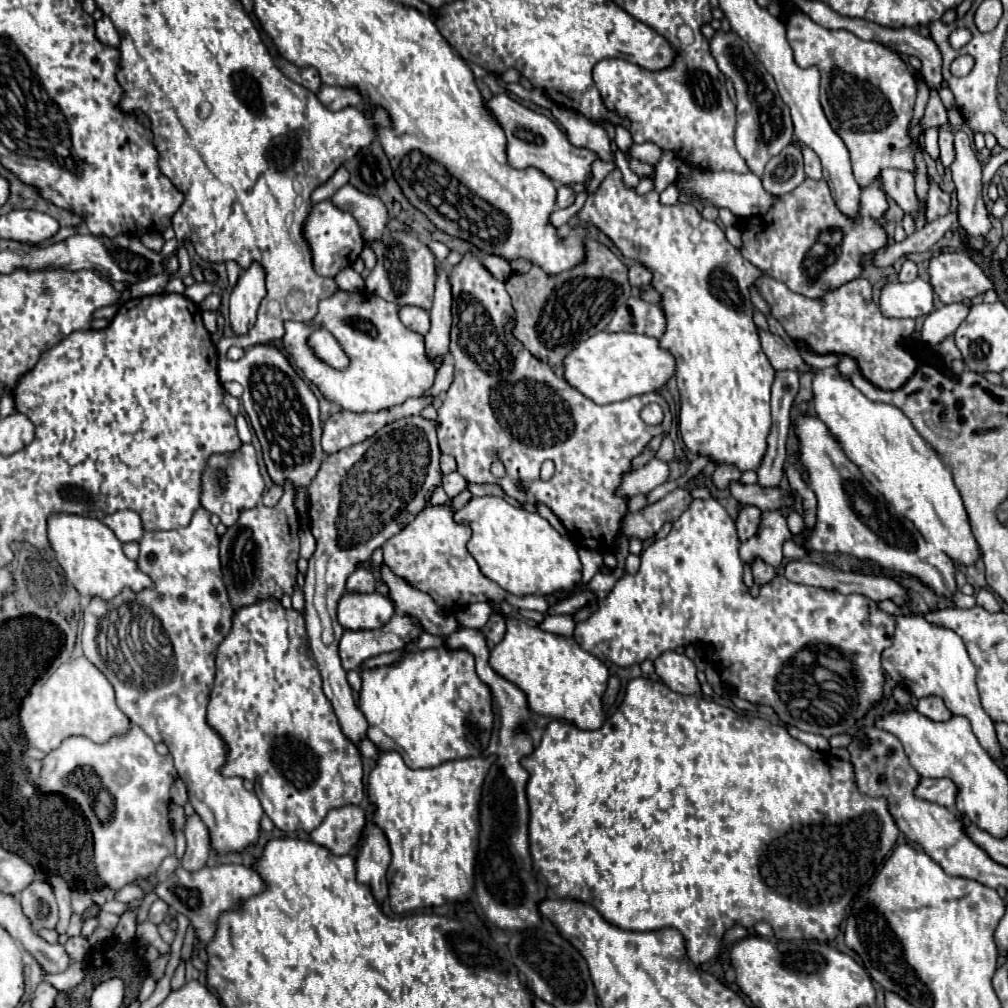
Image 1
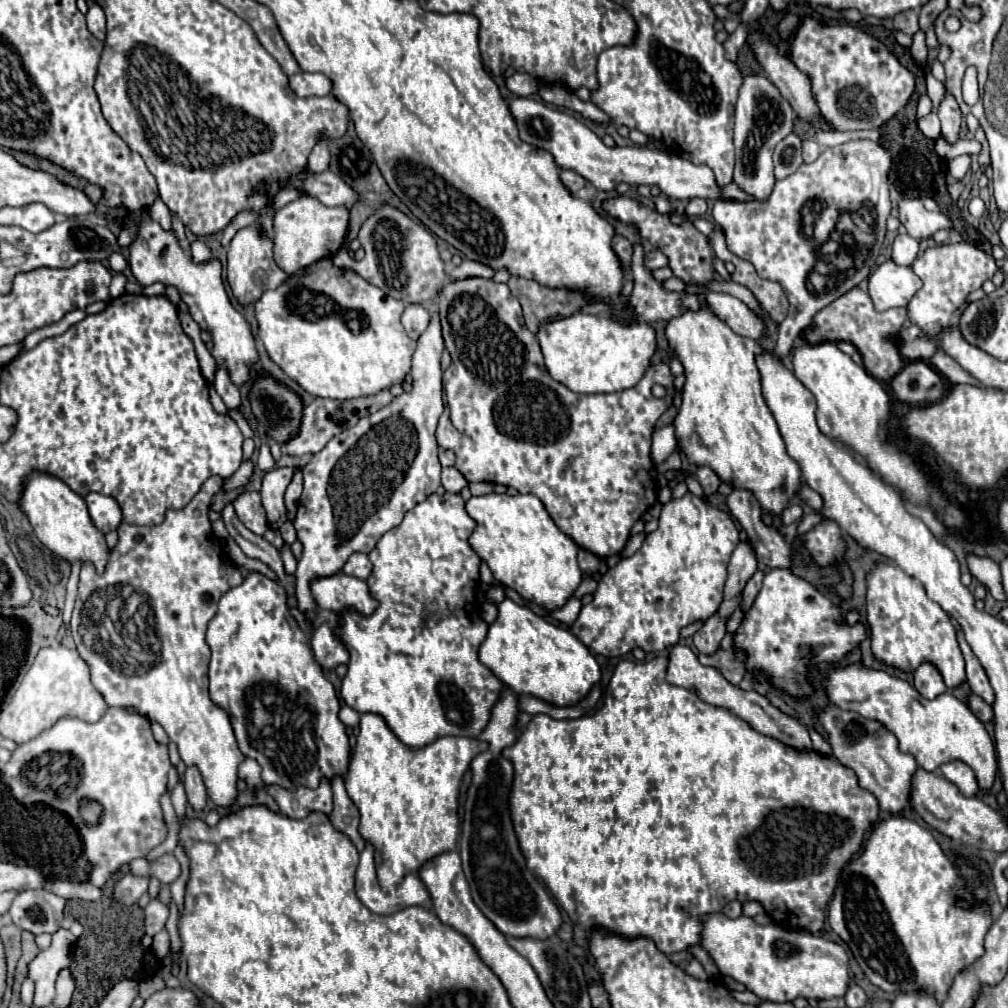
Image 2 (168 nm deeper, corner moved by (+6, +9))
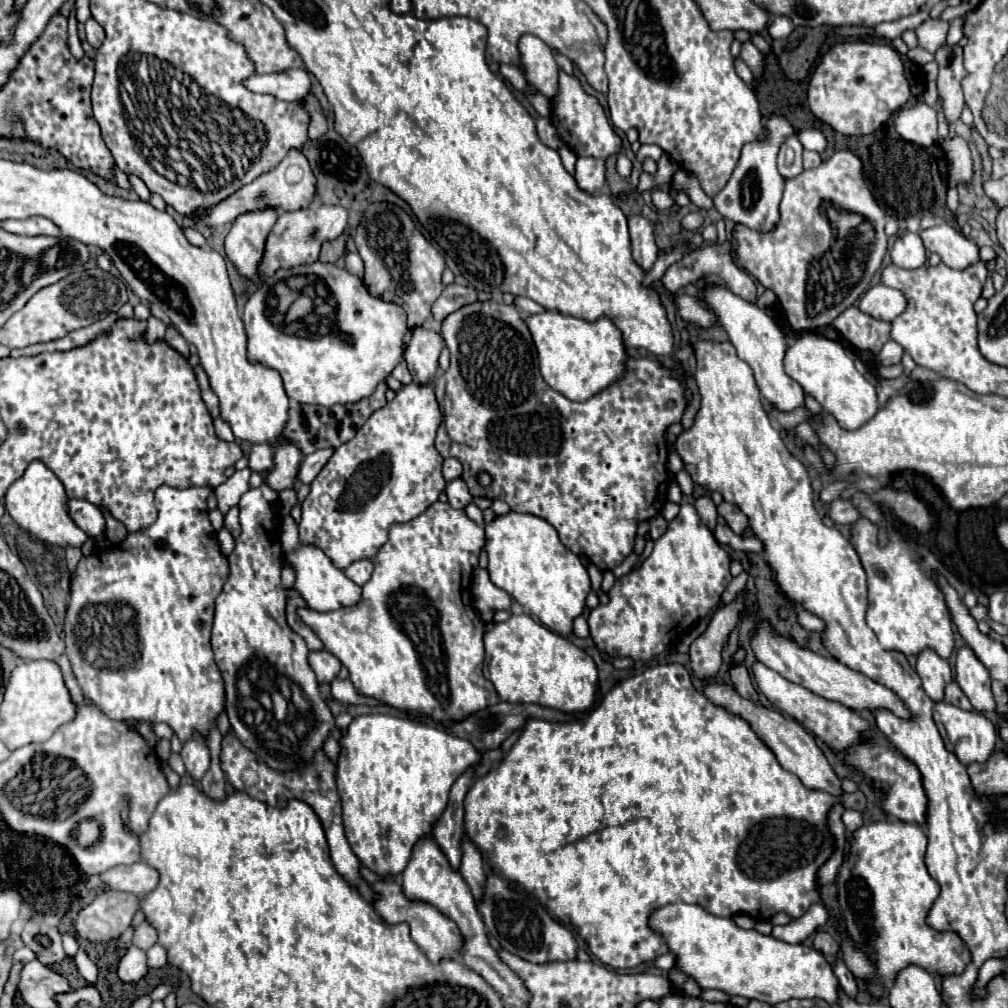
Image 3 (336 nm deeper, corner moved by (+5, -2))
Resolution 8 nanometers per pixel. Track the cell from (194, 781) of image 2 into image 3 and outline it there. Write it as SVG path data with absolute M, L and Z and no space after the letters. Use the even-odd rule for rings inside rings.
M196 737L196 739L190 739L182 745L182 761L186 765L186 771L188 775L192 777L194 783L198 783L204 773L208 771L208 765L210 765L210 753L208 753L208 747L204 743L204 739Z

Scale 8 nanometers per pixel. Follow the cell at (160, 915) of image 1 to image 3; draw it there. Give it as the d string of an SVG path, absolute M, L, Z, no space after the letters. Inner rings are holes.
M142 921L138 927L136 927L136 931L134 931L134 939L132 939L132 943L136 945L136 947L140 947L140 949L150 949L154 943L158 941L158 931L148 923L148 921Z

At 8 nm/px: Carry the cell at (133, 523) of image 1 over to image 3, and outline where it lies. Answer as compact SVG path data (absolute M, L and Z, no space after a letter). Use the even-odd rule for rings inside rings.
M70 499L68 509L74 523L78 523L78 527L82 527L82 531L88 535L88 541L82 545L82 553L84 557L88 557L96 547L96 539L104 535L106 529L104 513L86 499Z

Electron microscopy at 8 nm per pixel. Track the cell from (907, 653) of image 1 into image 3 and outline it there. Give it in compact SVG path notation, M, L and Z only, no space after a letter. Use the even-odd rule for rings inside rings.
M858 519L852 527L852 535L868 581L866 623L876 633L880 645L888 651L900 651L906 657L932 649L948 661L954 651L952 621L948 617L942 593L916 563L910 543L892 531L890 543L886 547L878 547L878 527L874 527L868 519Z

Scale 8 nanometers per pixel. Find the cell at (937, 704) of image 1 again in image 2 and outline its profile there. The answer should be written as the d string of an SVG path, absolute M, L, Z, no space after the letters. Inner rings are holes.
M925 662L915 670L915 688L925 696L925 698L937 698L939 694L943 694L947 690L943 676L939 674L939 670Z

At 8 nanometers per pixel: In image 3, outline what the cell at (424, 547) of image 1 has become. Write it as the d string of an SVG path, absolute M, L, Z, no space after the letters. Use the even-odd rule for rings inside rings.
M436 501L422 515L418 515L416 519L412 519L408 523L394 525L390 529L390 541L372 559L374 573L372 573L370 581L362 587L362 601L370 607L368 609L370 611L370 621L368 621L368 629L366 631L348 631L344 627L344 623L342 623L342 611L318 613L314 609L298 609L298 615L322 639L326 651L330 651L350 671L350 681L354 683L358 695L374 697L382 705L388 705L388 707L398 709L398 711L406 711L410 715L422 717L424 721L432 721L436 725L464 721L470 715L474 715L474 711L480 711L482 707L488 707L488 705L494 705L494 703L500 701L494 685L482 675L482 663L484 663L484 631L486 631L486 625L476 615L476 611L472 607L472 597L470 597L472 577L474 577L474 569L478 567L478 555L480 555L480 549L482 547L484 547L484 529L480 525L476 525L472 519L468 519L468 515L464 513L464 509L452 509L448 503Z

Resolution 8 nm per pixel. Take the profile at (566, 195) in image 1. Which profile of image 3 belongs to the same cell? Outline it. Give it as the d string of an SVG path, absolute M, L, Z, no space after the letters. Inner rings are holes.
M578 157L574 179L578 183L578 189L584 191L584 193L592 193L594 189L602 189L606 185L604 159Z

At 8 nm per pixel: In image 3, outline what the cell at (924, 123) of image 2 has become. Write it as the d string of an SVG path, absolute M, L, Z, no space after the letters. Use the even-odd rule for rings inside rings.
M924 103L916 107L904 107L894 115L896 131L920 147L930 147L938 139L936 111Z

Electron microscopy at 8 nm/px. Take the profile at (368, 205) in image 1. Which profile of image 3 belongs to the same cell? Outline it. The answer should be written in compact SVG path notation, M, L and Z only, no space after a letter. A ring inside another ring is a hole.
M292 149L272 171L260 175L250 185L230 195L222 203L218 203L218 207L212 207L210 211L200 213L200 219L202 223L208 223L208 225L226 225L226 223L234 223L234 219L242 213L262 211L268 207L278 209L278 211L296 211L296 209L308 207L314 201L316 193L318 193L318 181L310 169L308 159L300 151Z

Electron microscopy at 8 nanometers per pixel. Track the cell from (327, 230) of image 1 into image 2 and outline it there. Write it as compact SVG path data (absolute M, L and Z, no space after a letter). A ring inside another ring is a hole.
M301 196L287 206L279 208L273 216L273 242L275 242L275 262L287 274L297 272L321 258L333 256L347 234L349 210L345 206L325 206L317 198Z

